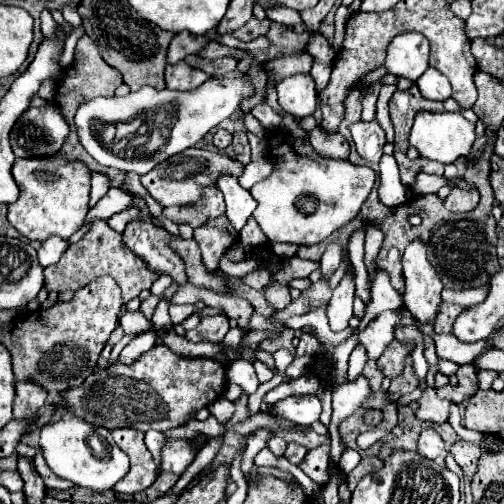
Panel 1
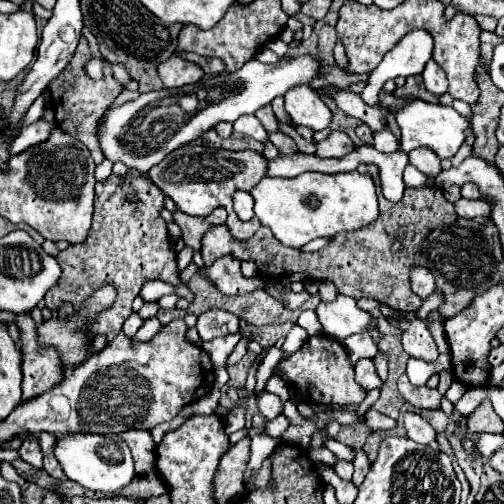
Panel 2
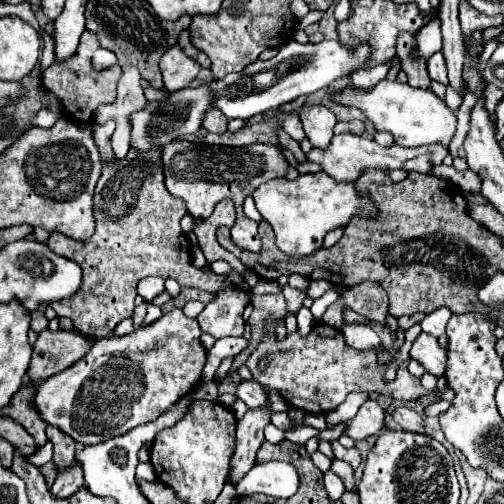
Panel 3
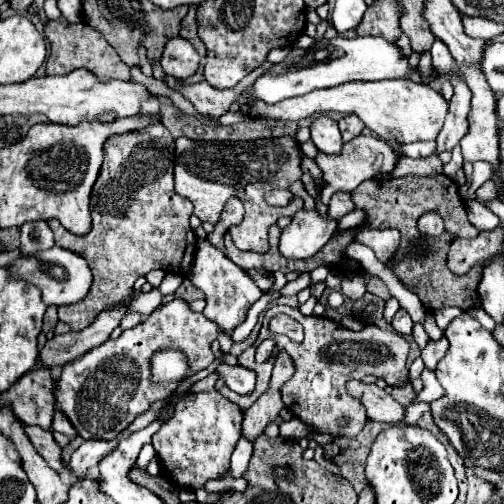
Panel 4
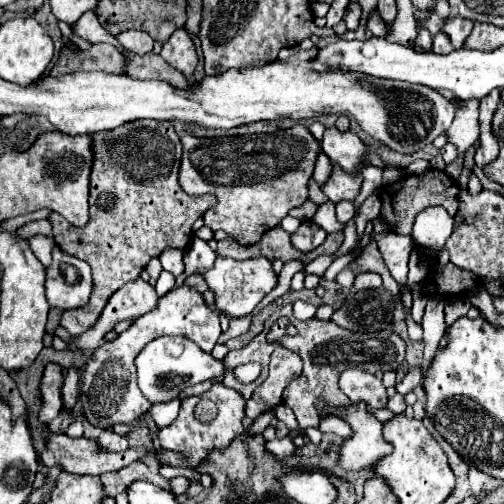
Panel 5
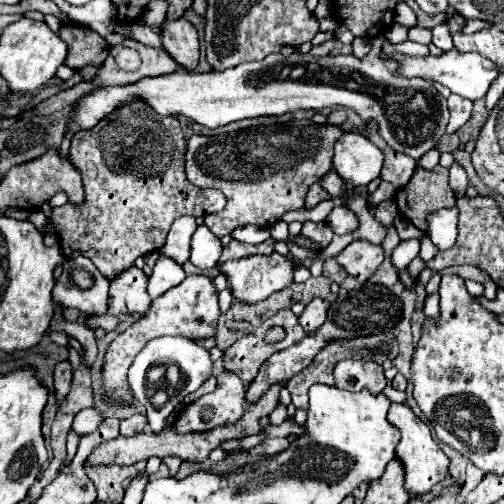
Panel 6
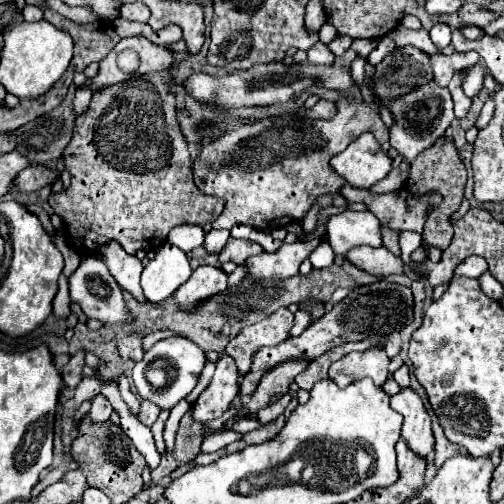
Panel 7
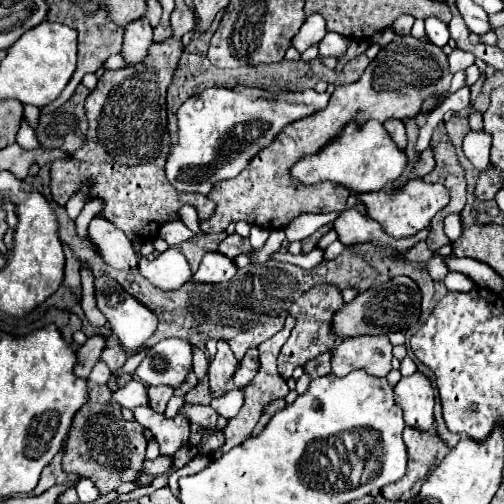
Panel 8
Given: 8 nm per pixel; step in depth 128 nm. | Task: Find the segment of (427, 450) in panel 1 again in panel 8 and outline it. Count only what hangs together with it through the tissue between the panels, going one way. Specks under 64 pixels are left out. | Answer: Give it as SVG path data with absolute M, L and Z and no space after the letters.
M356 336L334 346L332 374L346 376L352 370L366 370L382 378L392 370L392 344L386 336Z

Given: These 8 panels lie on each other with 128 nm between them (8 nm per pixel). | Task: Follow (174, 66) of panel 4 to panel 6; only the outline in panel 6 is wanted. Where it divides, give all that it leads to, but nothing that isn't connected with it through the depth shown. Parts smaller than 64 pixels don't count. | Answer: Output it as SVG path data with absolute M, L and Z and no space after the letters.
M180 18L174 22L164 22L162 34L162 48L186 70L192 71L198 66L200 56L200 44L196 28Z

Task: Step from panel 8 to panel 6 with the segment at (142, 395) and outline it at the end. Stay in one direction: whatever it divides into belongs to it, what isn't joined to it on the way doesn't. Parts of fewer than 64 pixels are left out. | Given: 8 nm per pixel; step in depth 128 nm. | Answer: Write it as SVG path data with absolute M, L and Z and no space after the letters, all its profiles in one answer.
M88 408L88 410L82 410L76 414L74 422L72 422L72 430L78 434L78 436L86 436L90 432L94 432L102 422L102 416L98 410L94 408Z

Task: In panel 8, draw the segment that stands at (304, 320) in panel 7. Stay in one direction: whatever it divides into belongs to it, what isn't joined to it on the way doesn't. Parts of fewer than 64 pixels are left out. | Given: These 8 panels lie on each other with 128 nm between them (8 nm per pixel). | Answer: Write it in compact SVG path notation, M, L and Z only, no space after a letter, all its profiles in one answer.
M288 316L288 318L286 318L286 326L284 326L284 328L282 328L276 336L272 336L270 340L266 340L264 344L260 344L260 346L258 346L258 350L260 350L260 370L258 370L258 374L254 376L254 380L252 380L252 382L244 388L244 396L246 396L244 406L242 406L242 410L238 412L238 416L236 416L234 420L230 420L230 422L228 422L228 426L224 428L226 442L224 442L224 446L222 446L220 450L216 450L216 452L214 452L214 458L218 458L218 456L222 456L224 452L228 452L230 448L234 448L234 446L242 444L242 440L246 440L246 438L248 438L248 434L250 434L250 432L254 430L254 426L258 424L258 420L260 420L260 416L262 416L264 408L266 408L272 400L286 398L286 394L288 394L288 386L286 386L286 380L284 380L278 372L276 372L276 358L278 358L278 354L280 354L282 344L288 340L288 336L290 336L290 332L292 332L294 324L296 324L296 318Z

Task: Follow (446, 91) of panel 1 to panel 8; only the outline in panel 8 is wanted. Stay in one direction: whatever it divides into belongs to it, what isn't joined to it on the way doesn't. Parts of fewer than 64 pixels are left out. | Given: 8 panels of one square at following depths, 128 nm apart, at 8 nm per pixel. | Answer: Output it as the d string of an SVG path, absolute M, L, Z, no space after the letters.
M428 18L426 20L426 34L430 40L442 40L438 42L438 46L446 46L448 40L450 40L450 34L446 34L446 24L438 18Z

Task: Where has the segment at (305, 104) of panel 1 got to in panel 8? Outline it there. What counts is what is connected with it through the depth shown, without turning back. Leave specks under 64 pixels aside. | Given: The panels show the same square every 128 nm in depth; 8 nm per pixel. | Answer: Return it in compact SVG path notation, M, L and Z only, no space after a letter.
M368 120L362 128L356 124L348 124L344 134L334 138L326 148L322 148L314 156L306 156L292 168L292 176L298 178L302 184L314 184L320 180L334 180L358 194L362 192L376 192L390 188L392 182L404 172L406 168L406 154L398 150L394 140L388 136L384 126L376 120Z

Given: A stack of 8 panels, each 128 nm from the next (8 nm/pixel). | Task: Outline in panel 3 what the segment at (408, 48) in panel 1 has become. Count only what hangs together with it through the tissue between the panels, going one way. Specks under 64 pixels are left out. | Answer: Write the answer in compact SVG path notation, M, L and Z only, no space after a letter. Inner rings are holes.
M434 18L430 20L418 34L416 34L416 42L414 42L414 50L412 56L414 58L422 58L428 60L432 54L442 50L442 34L440 34L440 20ZM392 60L382 62L378 66L374 66L374 68L364 70L364 72L352 72L350 80L352 80L352 84L356 88L364 88L364 92L368 92L368 88L374 88L380 80L386 78L386 74L388 74L390 68L392 68Z

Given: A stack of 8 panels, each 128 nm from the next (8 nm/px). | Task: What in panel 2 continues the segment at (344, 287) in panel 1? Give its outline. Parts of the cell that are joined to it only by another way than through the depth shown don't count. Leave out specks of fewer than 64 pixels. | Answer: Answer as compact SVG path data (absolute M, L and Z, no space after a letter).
M338 294L333 302L322 302L316 308L316 316L324 332L334 340L344 340L352 334L364 332L370 324L370 314L356 306L356 300L344 294Z

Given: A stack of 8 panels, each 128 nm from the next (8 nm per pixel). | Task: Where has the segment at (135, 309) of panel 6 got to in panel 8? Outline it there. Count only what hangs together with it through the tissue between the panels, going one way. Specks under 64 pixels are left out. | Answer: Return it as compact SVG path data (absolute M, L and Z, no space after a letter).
M94 218L88 228L88 238L92 240L96 252L104 256L104 262L116 270L136 270L138 256L132 248L132 242L120 232L114 224L104 218Z

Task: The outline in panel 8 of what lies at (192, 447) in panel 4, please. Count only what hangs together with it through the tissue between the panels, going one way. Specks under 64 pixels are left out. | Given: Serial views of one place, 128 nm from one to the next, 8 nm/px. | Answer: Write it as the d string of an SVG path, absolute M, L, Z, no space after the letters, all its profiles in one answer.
M220 340L218 354L210 362L210 370L208 370L208 384L210 384L212 398L220 398L222 394L226 394L232 388L230 380L232 380L236 368L238 368L238 360L234 358L230 346L224 340Z

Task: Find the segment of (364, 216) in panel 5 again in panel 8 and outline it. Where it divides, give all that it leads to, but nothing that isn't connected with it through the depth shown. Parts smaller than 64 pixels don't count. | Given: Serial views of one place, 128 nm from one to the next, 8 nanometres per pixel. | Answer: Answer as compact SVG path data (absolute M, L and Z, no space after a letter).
M432 256L424 264L418 264L418 268L424 268L432 280L444 280L444 276L448 274L448 268L440 256Z

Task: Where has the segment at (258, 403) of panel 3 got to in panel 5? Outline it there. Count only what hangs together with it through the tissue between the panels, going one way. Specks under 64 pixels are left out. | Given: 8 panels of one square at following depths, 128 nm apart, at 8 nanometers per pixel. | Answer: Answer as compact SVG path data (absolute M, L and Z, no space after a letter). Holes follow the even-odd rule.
M164 336L164 338L152 340L144 348L144 352L138 354L136 368L138 368L138 386L152 404L170 402L170 400L178 398L184 388L204 382L204 380L218 380L226 372L224 362L214 360L212 354L200 350L196 344L192 344L192 340L180 338L180 336ZM244 364L236 368L236 378L240 378L242 384L250 384L260 376L260 366L258 364ZM166 380L170 384L174 382L174 388L166 386Z

